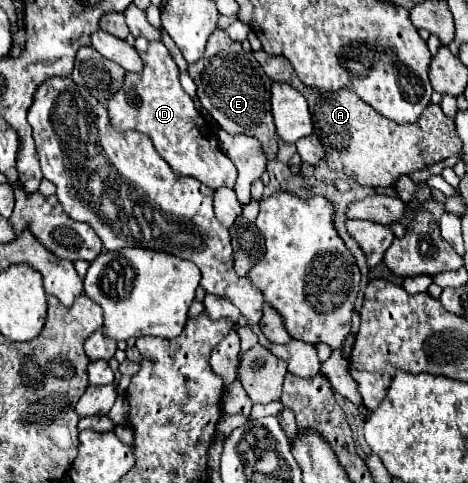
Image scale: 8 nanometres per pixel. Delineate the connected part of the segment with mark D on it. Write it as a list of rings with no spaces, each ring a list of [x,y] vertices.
[[[136,39],[136,51],[144,61],[142,73],[128,73],[124,77],[122,89],[110,97],[106,109],[110,125],[118,131],[140,131],[148,135],[170,169],[180,177],[194,177],[210,189],[222,185],[232,187],[236,181],[234,163],[222,153],[216,133],[210,129],[206,119],[196,111],[194,101],[184,93],[178,81],[178,67],[170,57],[168,49],[160,41]]]

